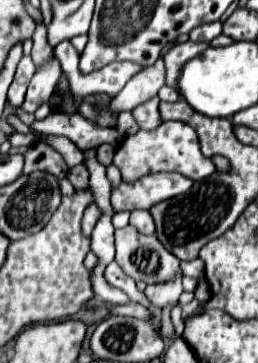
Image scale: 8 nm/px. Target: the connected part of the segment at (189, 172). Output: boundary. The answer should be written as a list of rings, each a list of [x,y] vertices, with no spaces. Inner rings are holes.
[[[165,121],[155,131],[141,129],[137,135],[125,137],[125,141],[115,151],[113,165],[121,171],[125,181],[135,181],[143,175],[159,173],[159,171],[177,171],[193,181],[199,181],[203,177],[209,177],[215,171],[213,161],[203,157],[199,149],[199,139],[195,129],[183,121]]]

